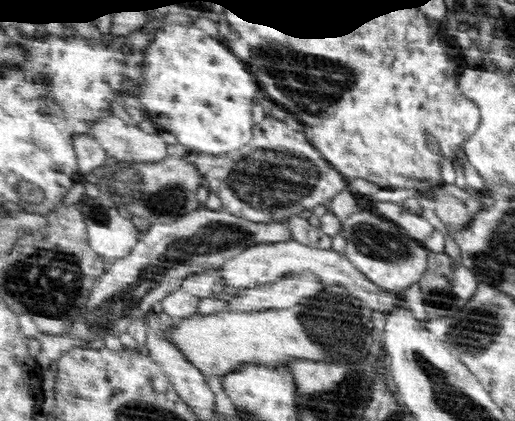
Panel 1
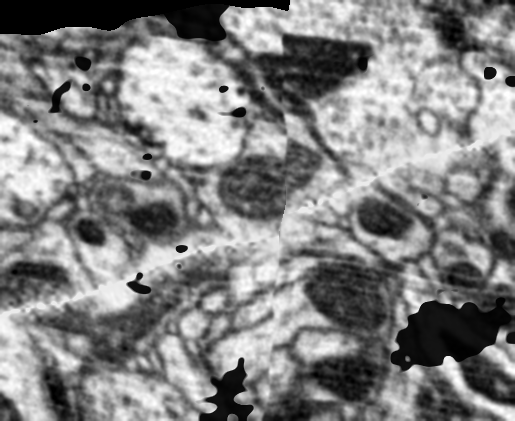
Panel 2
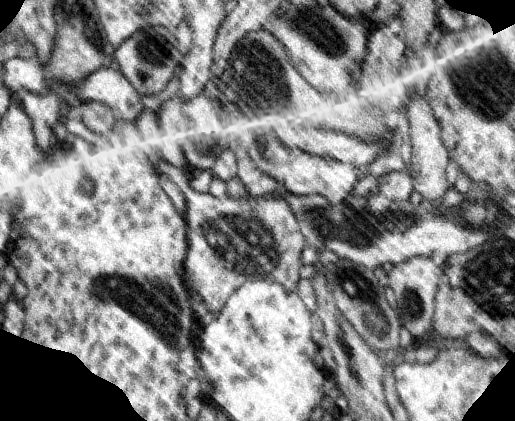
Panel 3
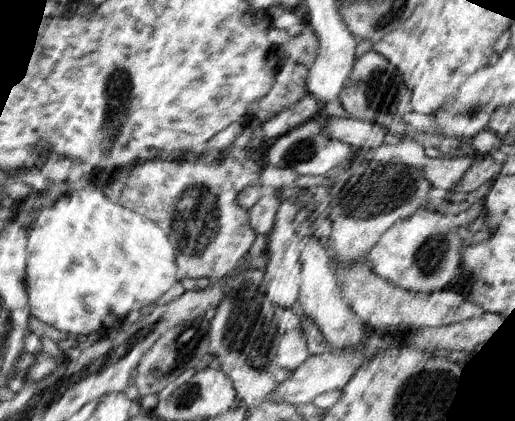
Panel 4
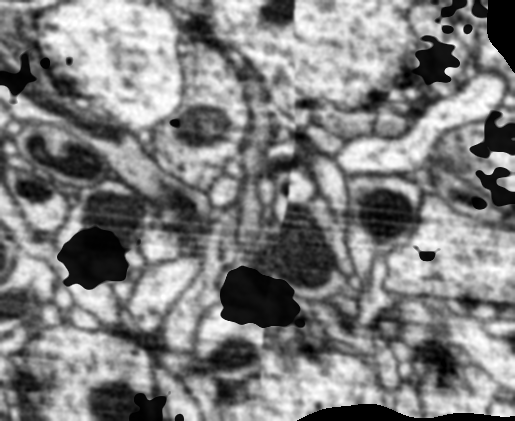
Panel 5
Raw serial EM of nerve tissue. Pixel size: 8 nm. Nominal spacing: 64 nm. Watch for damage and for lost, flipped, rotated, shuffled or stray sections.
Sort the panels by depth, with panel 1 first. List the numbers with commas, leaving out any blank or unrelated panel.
1, 2, 3, 4, 5

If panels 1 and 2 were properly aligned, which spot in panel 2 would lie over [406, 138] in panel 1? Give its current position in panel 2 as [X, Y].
[406, 121]

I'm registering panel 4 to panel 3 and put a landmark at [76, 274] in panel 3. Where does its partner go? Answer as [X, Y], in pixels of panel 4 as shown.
[127, 57]

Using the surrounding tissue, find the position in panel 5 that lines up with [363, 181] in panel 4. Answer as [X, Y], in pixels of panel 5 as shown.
[291, 231]

